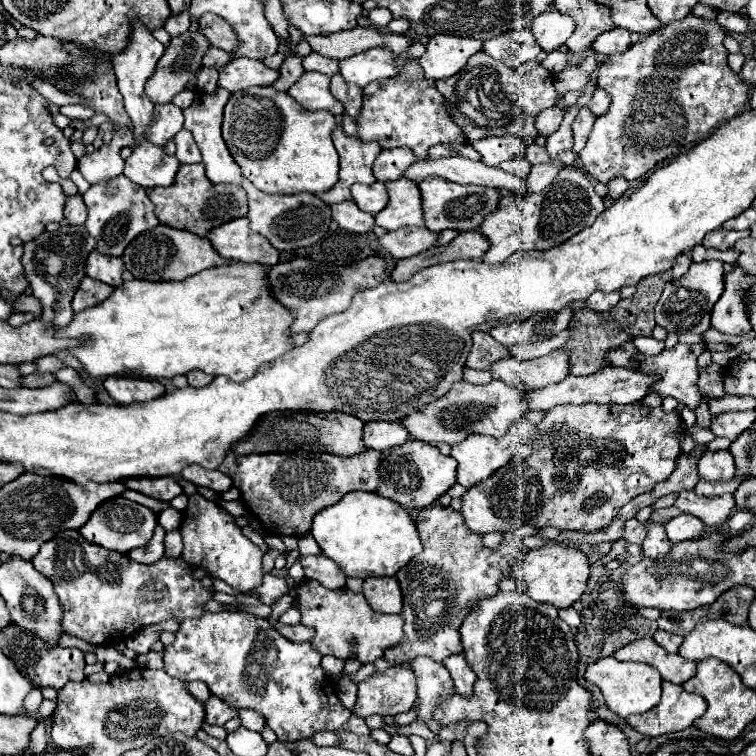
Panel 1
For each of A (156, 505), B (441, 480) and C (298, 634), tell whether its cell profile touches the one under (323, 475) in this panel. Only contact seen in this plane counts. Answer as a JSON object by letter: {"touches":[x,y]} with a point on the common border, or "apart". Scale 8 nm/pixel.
{"A":"apart","B":{"touches":[379,471]},"C":"apart"}

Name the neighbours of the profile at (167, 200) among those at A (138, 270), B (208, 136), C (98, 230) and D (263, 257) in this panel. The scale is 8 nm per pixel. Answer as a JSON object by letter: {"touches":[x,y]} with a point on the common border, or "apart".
{"A":{"touches":[183,229]},"B":{"touches":[214,182]},"C":{"touches":[154,207]},"D":{"touches":[226,222]}}

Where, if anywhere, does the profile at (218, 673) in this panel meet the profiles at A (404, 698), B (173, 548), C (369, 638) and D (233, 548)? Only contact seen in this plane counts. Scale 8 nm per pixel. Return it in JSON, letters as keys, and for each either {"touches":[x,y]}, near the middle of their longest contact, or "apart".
{"A":{"touches":[357,715]},"B":"apart","C":{"touches":[316,648]},"D":"apart"}

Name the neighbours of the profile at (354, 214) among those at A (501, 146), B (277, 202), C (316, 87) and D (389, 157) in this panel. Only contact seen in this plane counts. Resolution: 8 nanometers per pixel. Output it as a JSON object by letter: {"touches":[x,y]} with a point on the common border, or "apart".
{"A":"apart","B":{"touches":[330,213]},"C":"apart","D":"apart"}

